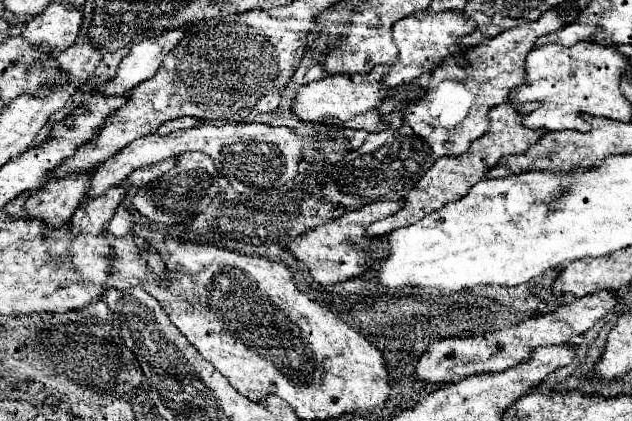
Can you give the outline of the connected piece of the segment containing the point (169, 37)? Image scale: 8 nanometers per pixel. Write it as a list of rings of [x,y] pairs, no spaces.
[[[174,29],[174,31],[164,31],[154,39],[146,39],[132,45],[130,53],[120,61],[116,77],[106,83],[104,95],[126,97],[138,83],[152,79],[158,67],[162,65],[166,53],[172,51],[182,37],[184,29]]]

